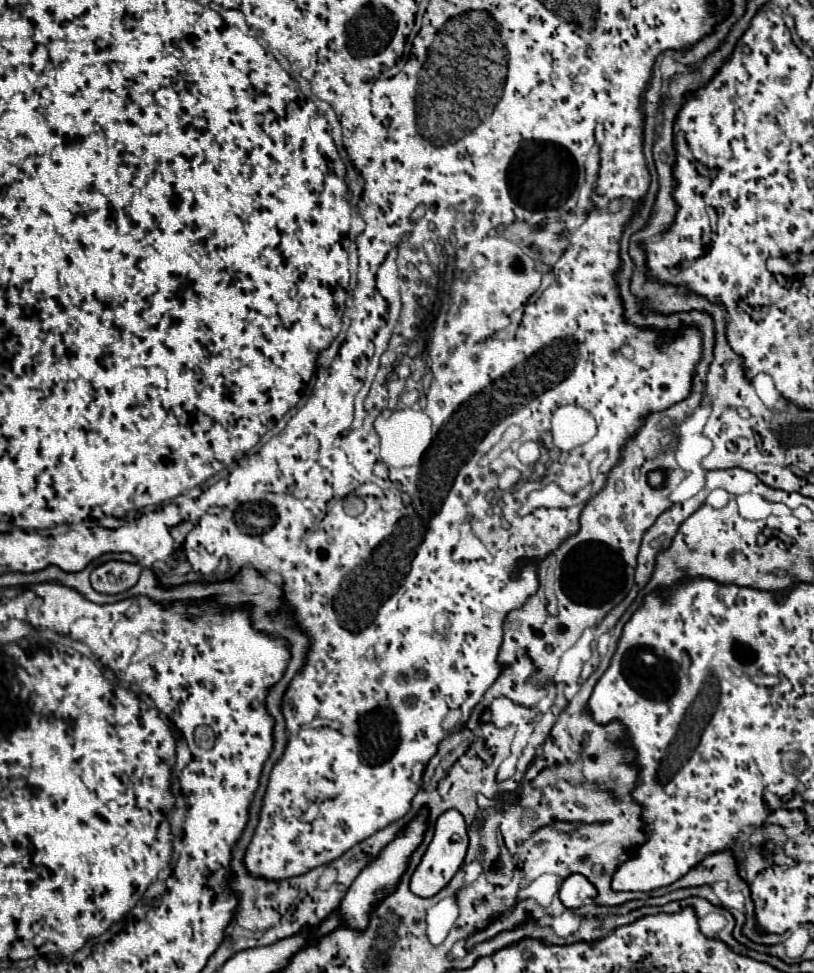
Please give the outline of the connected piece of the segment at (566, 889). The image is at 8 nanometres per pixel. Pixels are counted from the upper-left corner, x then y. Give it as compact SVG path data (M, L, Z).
M578 873L570 875L561 884L558 896L566 908L579 908L586 898L597 896L596 888Z

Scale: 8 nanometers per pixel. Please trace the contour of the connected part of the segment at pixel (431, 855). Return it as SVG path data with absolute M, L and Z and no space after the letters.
M448 809L444 811L434 825L434 837L426 849L426 853L422 855L420 865L416 867L412 879L410 879L410 889L414 895L418 897L432 897L436 895L440 889L444 889L448 885L448 881L456 875L456 871L460 869L464 855L466 855L469 845L467 827L464 817L456 811L456 809Z

